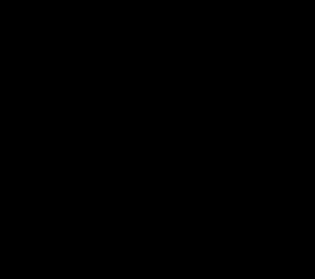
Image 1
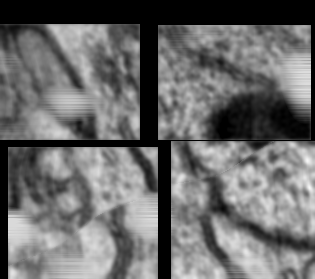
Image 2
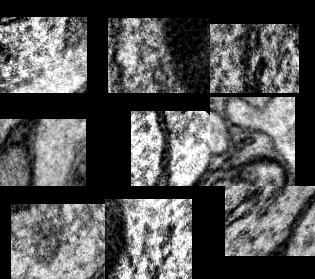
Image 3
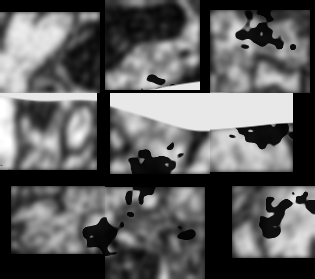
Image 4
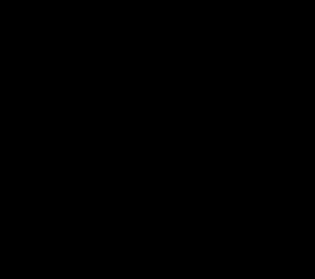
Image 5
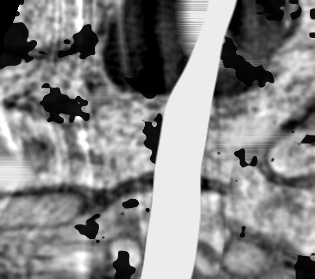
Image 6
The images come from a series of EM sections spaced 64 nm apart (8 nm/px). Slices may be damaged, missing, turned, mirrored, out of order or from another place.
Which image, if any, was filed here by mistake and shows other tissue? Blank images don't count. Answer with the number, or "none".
4

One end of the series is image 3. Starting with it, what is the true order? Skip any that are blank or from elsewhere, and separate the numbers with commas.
3, 2, 6

